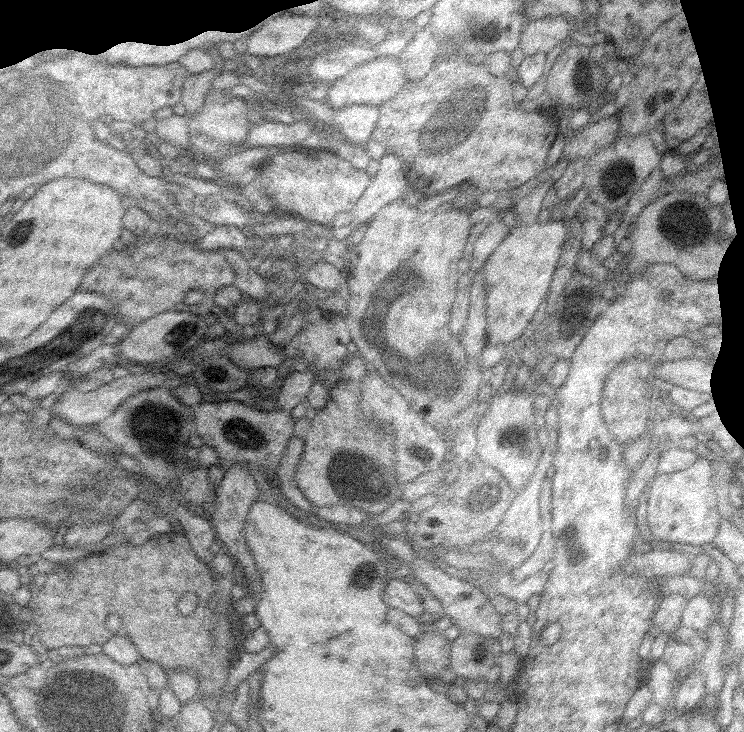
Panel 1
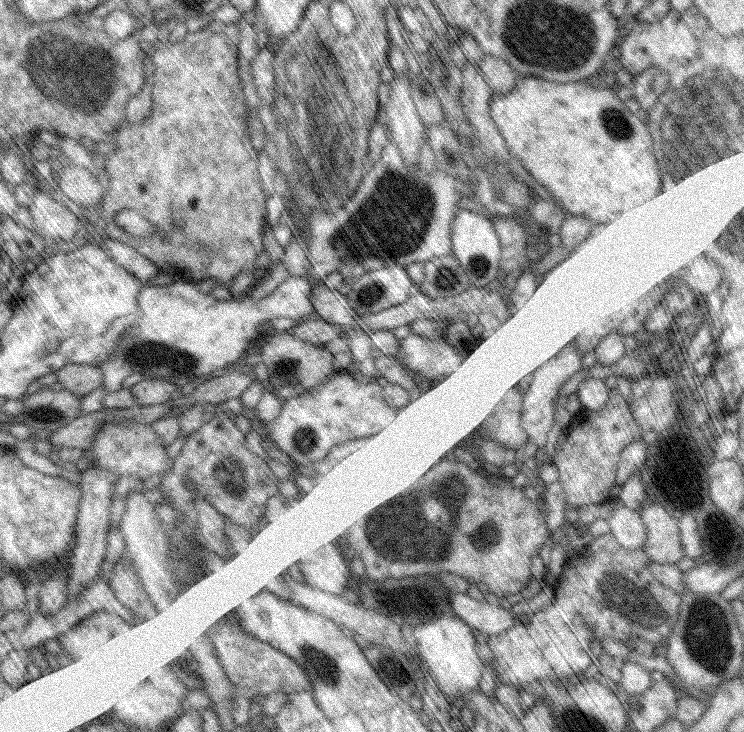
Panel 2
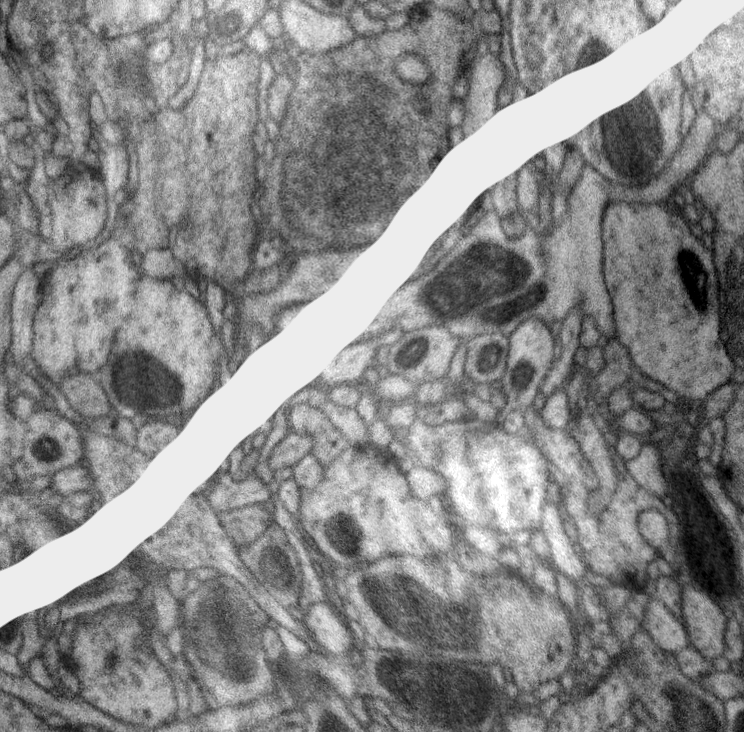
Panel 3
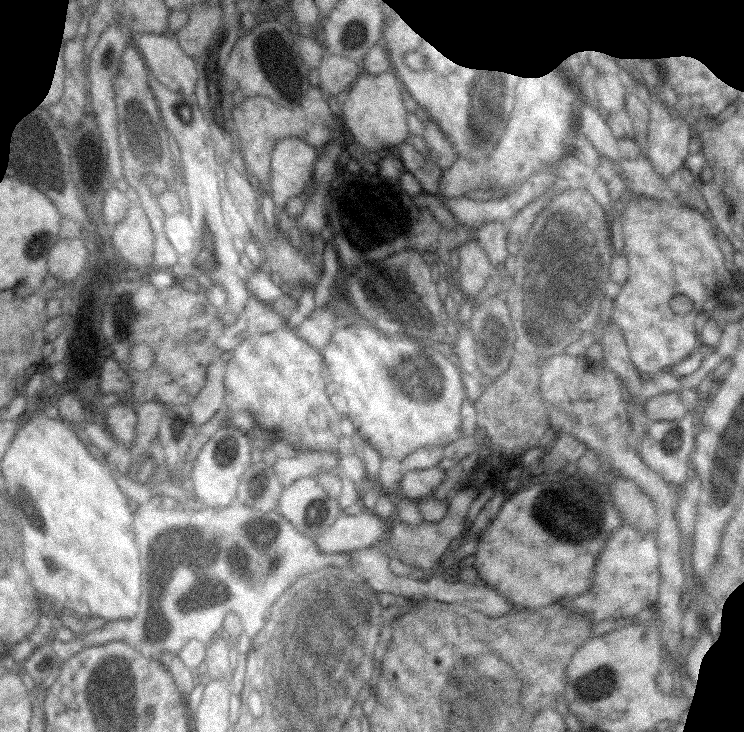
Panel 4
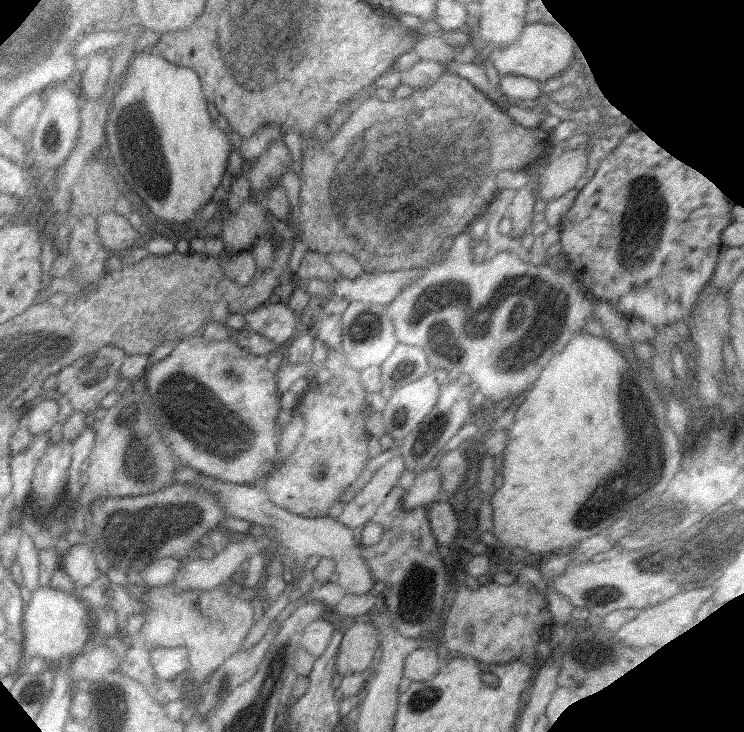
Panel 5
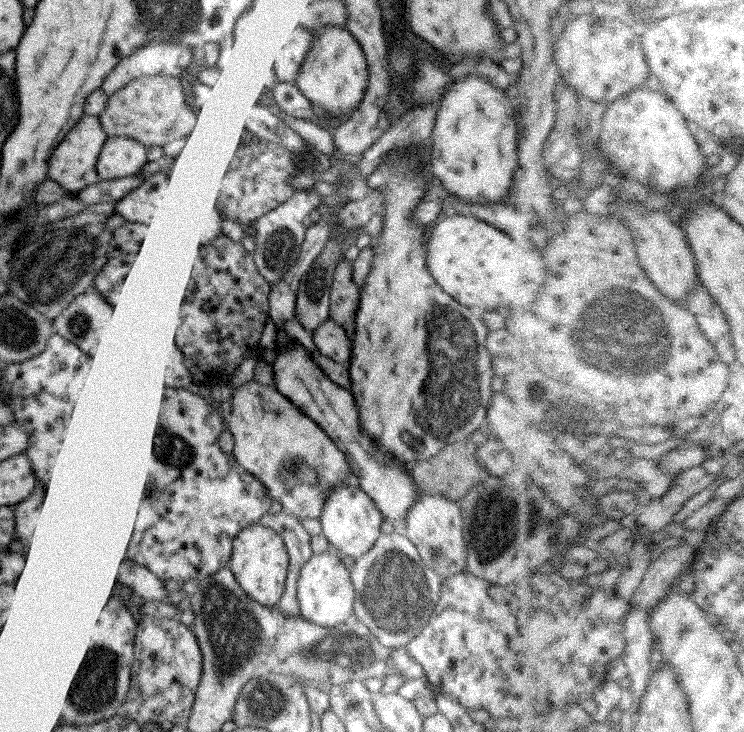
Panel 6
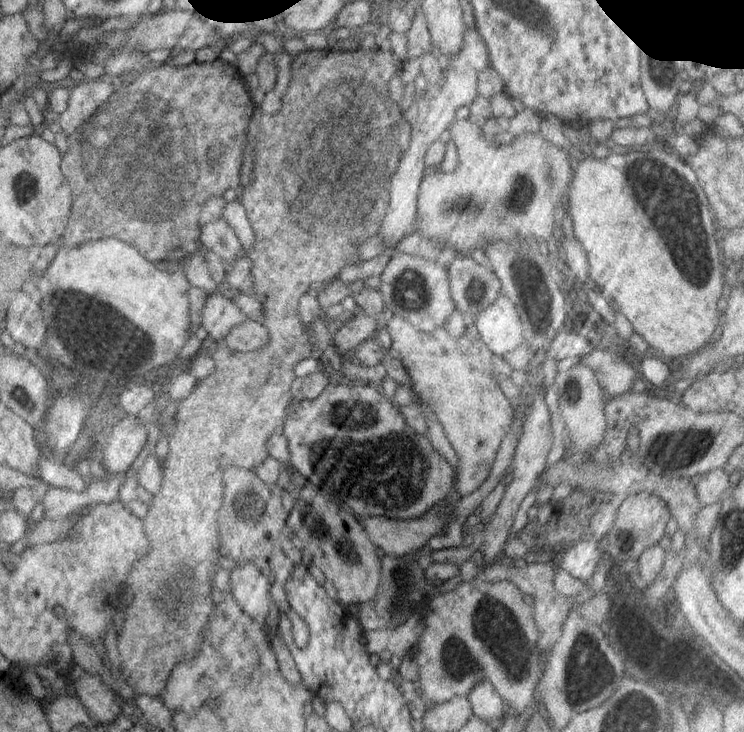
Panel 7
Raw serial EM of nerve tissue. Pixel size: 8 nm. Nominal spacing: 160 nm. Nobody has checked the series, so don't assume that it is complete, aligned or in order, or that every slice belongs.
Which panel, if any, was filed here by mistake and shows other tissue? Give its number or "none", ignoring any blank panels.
6

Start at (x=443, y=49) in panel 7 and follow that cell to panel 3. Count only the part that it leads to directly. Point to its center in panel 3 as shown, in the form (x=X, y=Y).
(x=488, y=76)

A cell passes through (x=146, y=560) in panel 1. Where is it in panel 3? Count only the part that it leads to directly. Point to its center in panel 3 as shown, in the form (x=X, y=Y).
(x=199, y=166)

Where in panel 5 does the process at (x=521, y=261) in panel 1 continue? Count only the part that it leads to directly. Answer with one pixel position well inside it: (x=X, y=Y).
(x=55, y=627)

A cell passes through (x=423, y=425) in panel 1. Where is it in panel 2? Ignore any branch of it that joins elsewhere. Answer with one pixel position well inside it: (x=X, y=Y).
(x=338, y=410)

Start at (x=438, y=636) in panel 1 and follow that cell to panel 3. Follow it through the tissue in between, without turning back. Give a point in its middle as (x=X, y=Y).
(x=85, y=394)

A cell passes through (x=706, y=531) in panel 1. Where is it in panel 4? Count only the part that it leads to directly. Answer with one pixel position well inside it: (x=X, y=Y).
(x=673, y=252)

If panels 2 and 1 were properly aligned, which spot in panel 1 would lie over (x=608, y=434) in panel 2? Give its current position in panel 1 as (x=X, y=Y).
(x=276, y=184)

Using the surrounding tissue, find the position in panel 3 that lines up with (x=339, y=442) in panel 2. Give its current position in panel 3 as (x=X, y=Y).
(x=381, y=554)

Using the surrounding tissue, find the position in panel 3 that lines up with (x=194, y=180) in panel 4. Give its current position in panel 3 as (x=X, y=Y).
(x=648, y=688)

